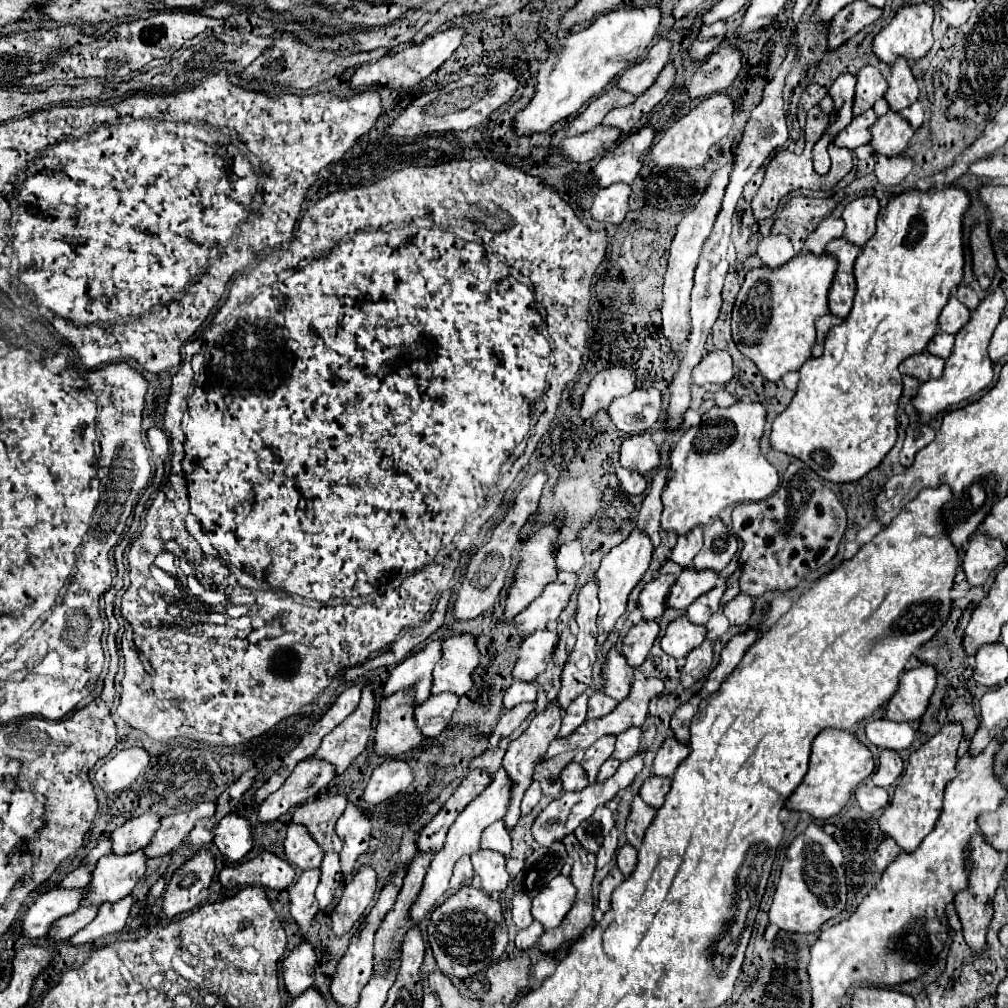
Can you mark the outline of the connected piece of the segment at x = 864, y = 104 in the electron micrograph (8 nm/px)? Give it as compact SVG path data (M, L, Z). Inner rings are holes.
M872 65L862 67L856 75L856 81L858 83L856 83L856 93L854 93L854 115L860 115L868 111L876 99L884 97L888 83L884 75Z

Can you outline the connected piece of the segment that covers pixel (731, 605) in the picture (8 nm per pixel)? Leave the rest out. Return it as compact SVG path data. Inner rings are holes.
M746 593L736 595L724 605L724 615L730 619L732 625L746 625L752 615L752 597Z

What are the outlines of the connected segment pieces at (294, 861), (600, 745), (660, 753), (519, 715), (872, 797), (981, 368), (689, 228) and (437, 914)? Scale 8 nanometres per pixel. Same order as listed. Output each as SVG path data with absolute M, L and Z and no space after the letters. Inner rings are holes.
M288 827L286 839L284 839L284 853L288 857L288 863L298 869L318 869L324 857L324 851L302 831L302 827Z
M602 735L594 745L590 745L590 747L584 751L582 765L584 765L586 773L588 773L588 781L590 781L590 783L596 781L596 775L598 775L600 765L612 755L612 751L614 751L614 741L616 741L614 735Z
M674 735L666 737L662 747L656 751L656 759L654 759L654 773L656 775L674 775L676 767L688 757L690 747L682 741L678 741Z
M520 703L520 705L516 705L514 709L506 711L506 713L500 717L498 725L494 727L494 731L492 731L490 739L488 739L490 745L494 747L494 745L498 745L498 741L500 741L502 737L508 737L508 735L532 713L532 709L534 709L534 703Z
M862 783L862 785L858 785L858 789L856 789L856 799L858 799L858 805L860 805L862 811L874 813L874 811L886 807L886 803L888 803L888 793L886 793L886 789L878 789L878 787L874 787L874 785Z
M996 289L996 291L988 293L980 301L980 305L970 313L970 321L956 333L956 343L954 343L952 355L946 361L942 379L922 383L918 389L918 395L914 397L914 405L920 415L920 421L930 421L938 411L966 401L990 385L994 371L992 371L992 361L988 357L988 343L1002 317L1004 307L1006 307L1006 297L1000 289Z
M732 163L724 165L722 169L718 169L712 175L712 179L710 179L710 183L708 183L700 203L696 205L696 209L690 215L686 215L682 219L682 223L678 225L678 231L674 235L674 241L670 245L668 271L666 271L666 277L664 277L664 305L662 305L664 325L662 325L662 331L670 339L670 345L672 345L674 351L682 351L682 343L688 339L688 333L690 333L690 315L688 315L688 311L690 311L692 277L694 277L694 269L698 265L698 255L700 255L702 243L710 235L712 225L716 221L716 215L720 211L720 203L722 203L722 197L724 197L724 189L726 189L730 171L732 171Z
M472 885L462 887L440 907L436 907L436 911L430 915L426 935L440 971L458 979L468 979L486 969L490 963L498 961L508 945L508 929L504 925L500 901L488 897Z

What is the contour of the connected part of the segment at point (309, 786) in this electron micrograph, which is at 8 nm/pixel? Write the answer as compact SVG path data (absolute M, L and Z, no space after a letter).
M320 759L300 761L288 775L288 779L282 783L282 787L264 799L264 803L258 809L258 821L276 821L292 807L304 805L332 779L334 767L330 767L330 763L322 763Z

